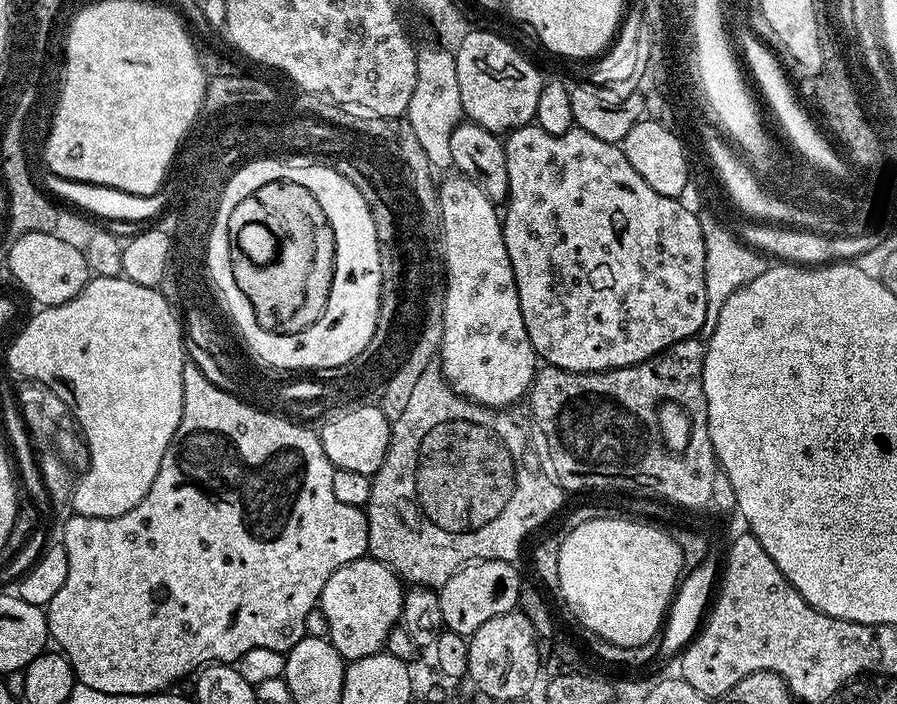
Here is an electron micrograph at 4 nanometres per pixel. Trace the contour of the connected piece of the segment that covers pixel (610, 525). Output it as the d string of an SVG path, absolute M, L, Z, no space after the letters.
M636 518L607 519L586 522L561 539L557 556L559 595L564 595L568 608L581 620L587 631L598 634L611 644L637 648L657 639L665 623L673 597L682 579L684 559L675 539L650 522Z

